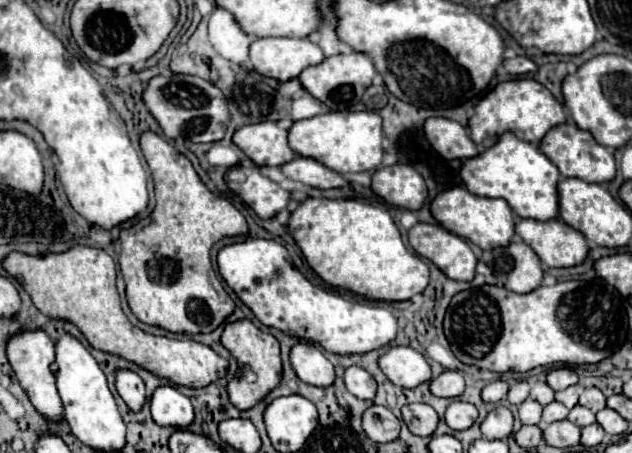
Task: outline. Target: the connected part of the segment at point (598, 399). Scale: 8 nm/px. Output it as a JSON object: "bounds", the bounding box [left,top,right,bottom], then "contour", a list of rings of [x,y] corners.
{"bounds":[580,388,606,412],"contour":[[[586,388],[580,394],[580,404],[586,406],[586,408],[590,408],[592,412],[598,412],[598,410],[606,408],[606,396],[598,388]]]}

